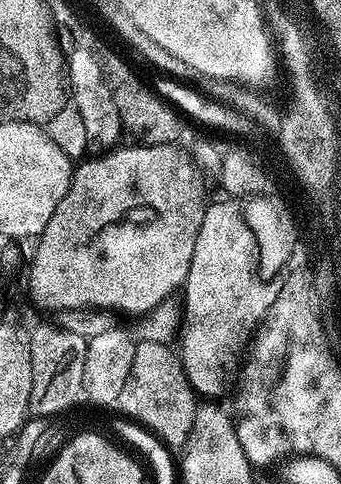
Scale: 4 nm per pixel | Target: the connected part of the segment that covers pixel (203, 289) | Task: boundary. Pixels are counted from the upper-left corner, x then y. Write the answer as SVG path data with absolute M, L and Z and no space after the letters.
M221 200L211 201L204 212L204 224L200 224L200 236L196 236L196 252L192 252L192 264L184 287L186 306L184 302L184 313L180 318L180 357L195 395L206 400L218 400L221 394L232 390L240 370L238 353L251 345L268 308L272 308L276 300L278 287L279 284L262 286L262 282L254 278L254 242L250 242L250 230L246 230L242 218L238 218L238 206L226 206Z

